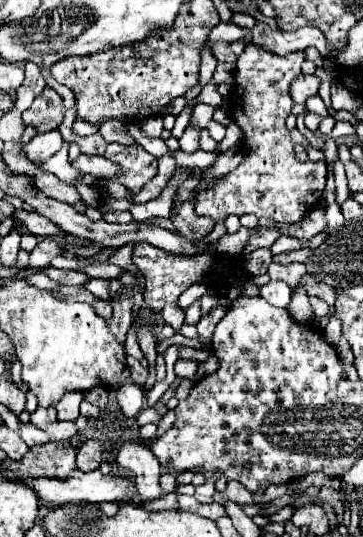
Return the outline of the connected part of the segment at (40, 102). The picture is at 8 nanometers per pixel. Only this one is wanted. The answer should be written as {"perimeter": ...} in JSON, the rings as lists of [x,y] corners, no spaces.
{"perimeter":[[[44,90],[34,98],[32,108],[22,112],[22,124],[34,126],[36,132],[58,128],[64,120],[64,98],[54,90]]]}

